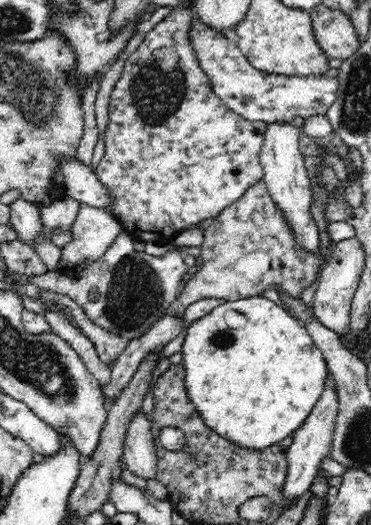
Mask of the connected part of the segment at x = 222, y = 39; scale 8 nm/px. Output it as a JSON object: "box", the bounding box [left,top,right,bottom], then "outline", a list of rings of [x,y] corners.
{"box":[190,20,338,122],"outline":[[[198,20],[190,34],[202,70],[210,77],[213,89],[222,102],[251,121],[292,122],[294,116],[308,118],[325,114],[338,98],[338,77],[295,77],[268,74],[254,68],[240,51],[233,37],[214,33]]]}

